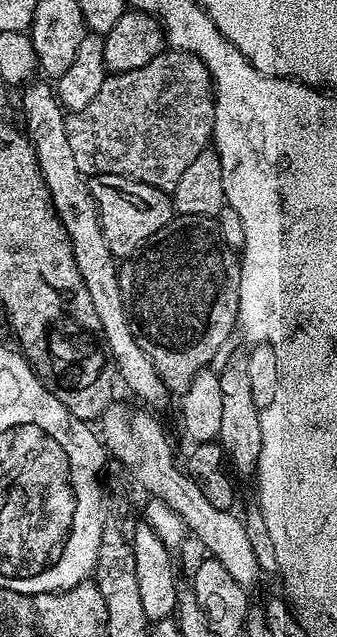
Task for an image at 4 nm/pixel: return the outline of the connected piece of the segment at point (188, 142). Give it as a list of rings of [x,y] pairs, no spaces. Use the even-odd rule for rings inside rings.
[[[180,49],[161,51],[146,67],[105,76],[98,95],[86,107],[75,110],[65,123],[74,163],[85,177],[118,174],[169,190],[211,140],[213,96],[214,82],[204,60]]]

